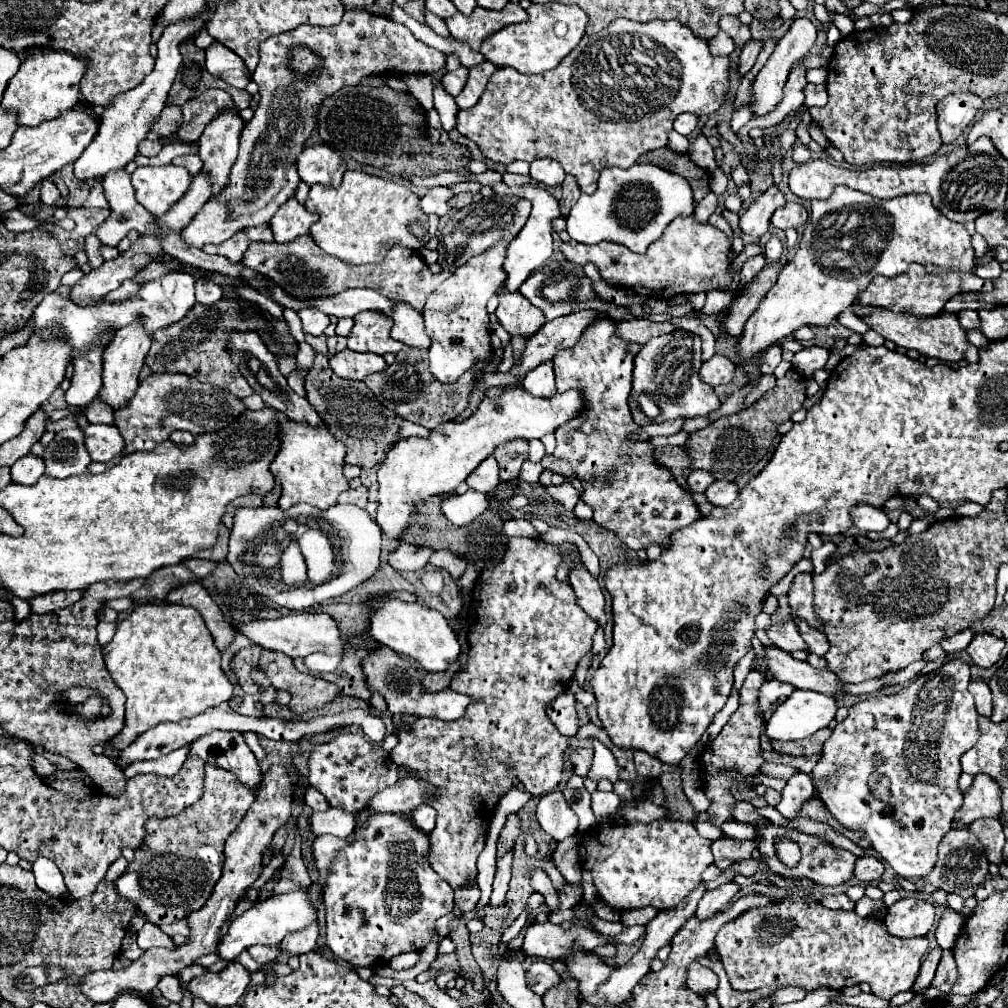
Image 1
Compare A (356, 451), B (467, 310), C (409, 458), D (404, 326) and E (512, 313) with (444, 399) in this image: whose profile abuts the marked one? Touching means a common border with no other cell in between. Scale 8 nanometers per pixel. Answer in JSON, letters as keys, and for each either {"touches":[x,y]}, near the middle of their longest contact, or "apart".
{"A":{"touches":[380,401]},"B":{"touches":[441,381]},"C":{"touches":[440,424]},"D":{"touches":[415,347]},"E":"apart"}

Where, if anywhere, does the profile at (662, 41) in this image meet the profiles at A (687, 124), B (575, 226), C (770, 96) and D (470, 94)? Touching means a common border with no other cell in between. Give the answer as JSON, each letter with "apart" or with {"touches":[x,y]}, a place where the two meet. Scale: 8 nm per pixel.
{"A":{"touches":[683,113]},"B":{"touches":[602,170]},"C":"apart","D":{"touches":[481,95]}}

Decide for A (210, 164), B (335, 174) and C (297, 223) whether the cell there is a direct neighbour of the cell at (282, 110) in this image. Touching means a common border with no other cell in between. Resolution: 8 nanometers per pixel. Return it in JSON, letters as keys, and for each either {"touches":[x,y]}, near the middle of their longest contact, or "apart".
{"A":{"touches":[232,165]},"B":{"touches":[296,166]},"C":{"touches":[278,207]}}

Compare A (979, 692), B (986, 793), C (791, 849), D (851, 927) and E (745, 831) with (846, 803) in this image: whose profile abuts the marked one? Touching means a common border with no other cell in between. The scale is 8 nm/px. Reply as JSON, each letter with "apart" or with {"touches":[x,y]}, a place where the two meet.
{"A":{"touches":[973,699]},"B":{"touches":[958,809]},"C":"apart","D":"apart","E":"apart"}

